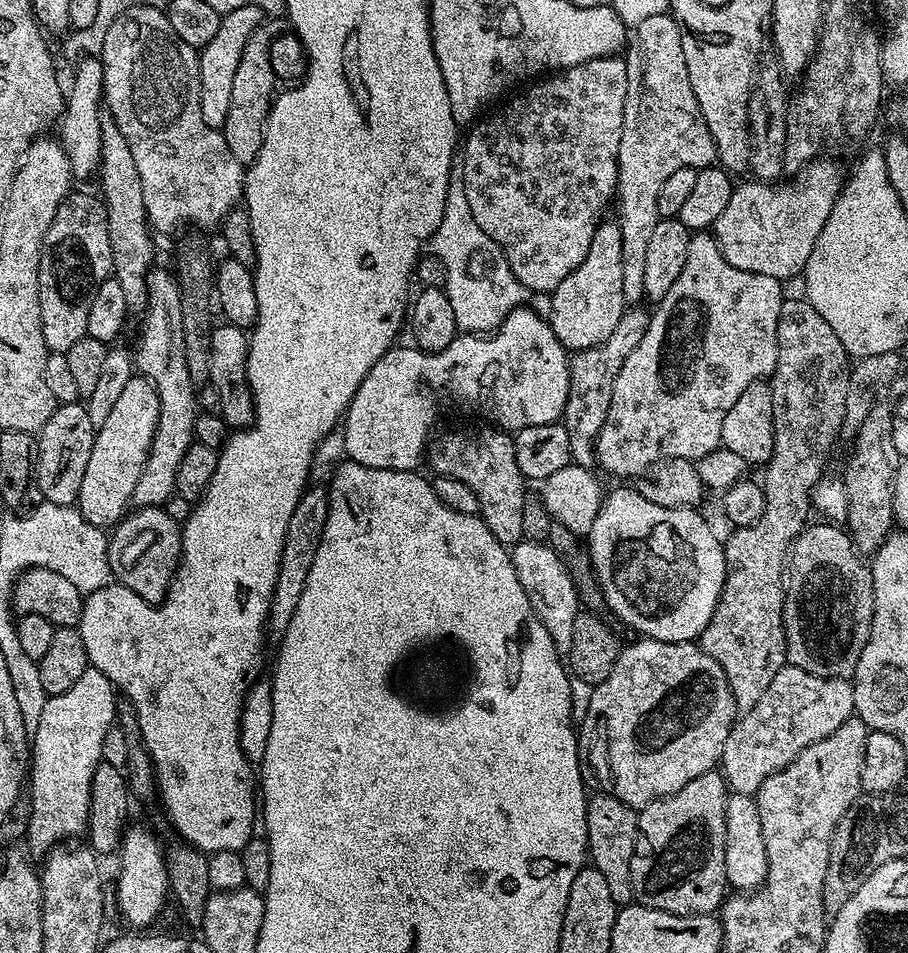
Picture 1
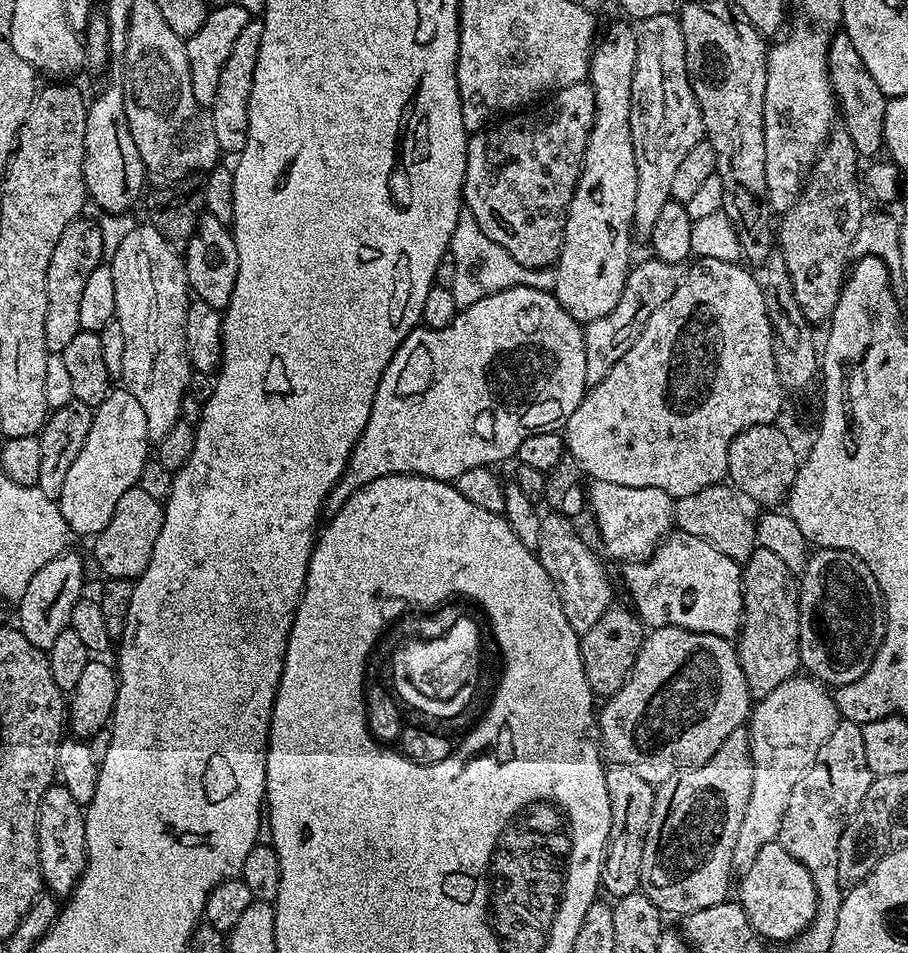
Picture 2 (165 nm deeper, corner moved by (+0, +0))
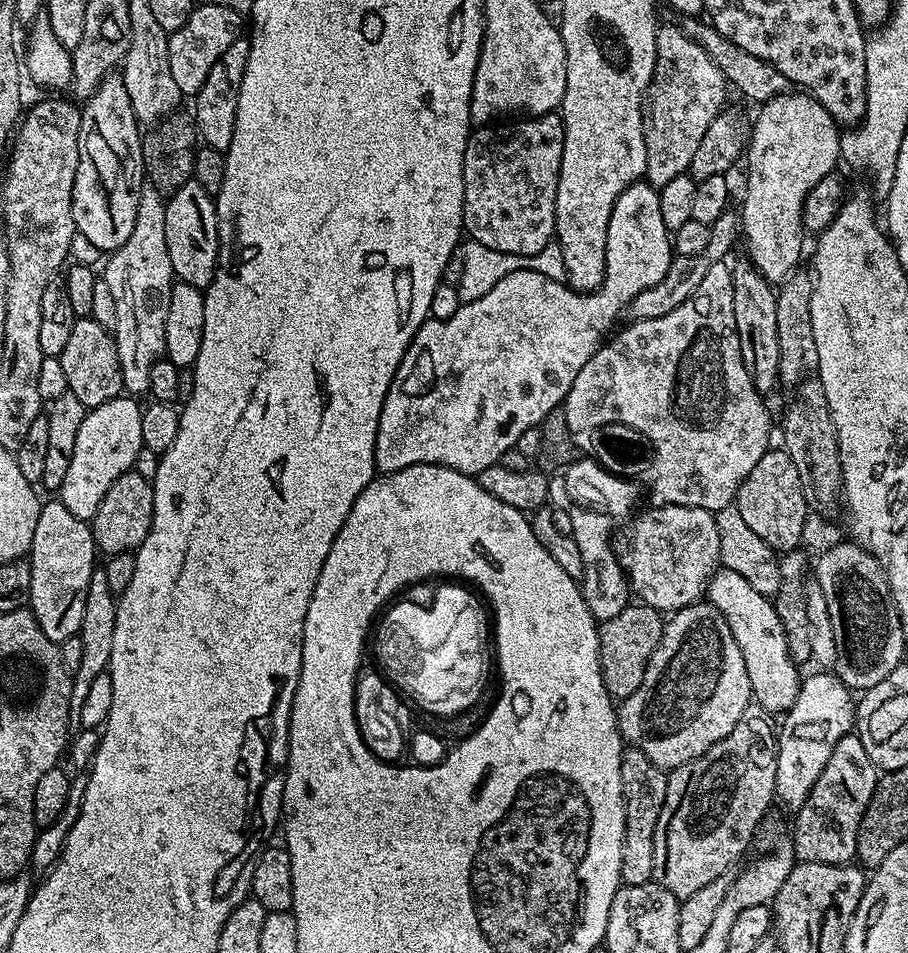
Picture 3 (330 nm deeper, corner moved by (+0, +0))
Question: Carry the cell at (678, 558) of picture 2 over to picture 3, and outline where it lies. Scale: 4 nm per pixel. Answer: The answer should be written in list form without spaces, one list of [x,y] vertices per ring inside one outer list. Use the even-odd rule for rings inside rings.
[[[725,567],[712,573],[706,589],[706,600],[726,618],[730,634],[734,634],[734,642],[738,642],[738,650],[742,650],[753,701],[770,714],[787,713],[798,698],[802,672],[788,649],[775,603],[769,597],[758,594],[758,590],[754,590],[754,586],[750,586],[742,574],[734,574],[734,570]]]

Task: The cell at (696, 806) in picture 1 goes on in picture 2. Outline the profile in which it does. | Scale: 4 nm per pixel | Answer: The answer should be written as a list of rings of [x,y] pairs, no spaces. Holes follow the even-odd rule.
[[[740,727],[714,750],[706,762],[692,768],[683,768],[656,788],[654,814],[650,818],[650,830],[646,834],[646,846],[642,850],[642,878],[640,891],[661,913],[673,912],[677,918],[688,916],[706,906],[718,906],[729,899],[728,887],[733,887],[734,842],[738,842],[738,830],[746,814],[746,802],[750,802],[750,790],[754,786],[754,762],[748,741],[747,727]]]

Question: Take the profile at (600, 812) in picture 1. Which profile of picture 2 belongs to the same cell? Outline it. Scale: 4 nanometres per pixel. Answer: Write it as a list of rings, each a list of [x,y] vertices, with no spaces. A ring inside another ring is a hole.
[[[613,763],[604,777],[606,794],[610,794],[610,838],[602,862],[600,887],[605,893],[608,891],[612,898],[619,898],[640,891],[642,850],[646,846],[646,834],[654,814],[656,788],[625,764]]]

